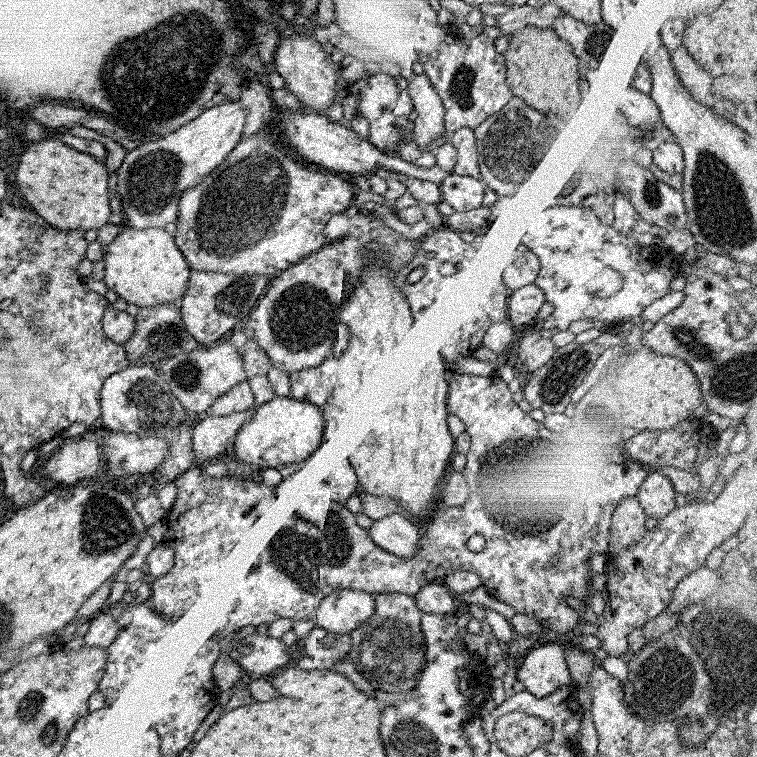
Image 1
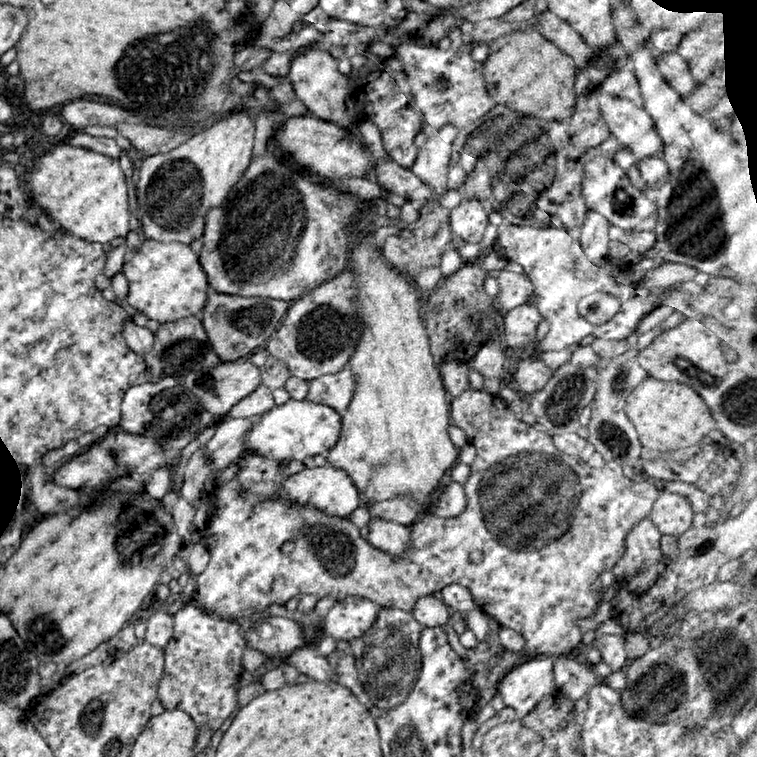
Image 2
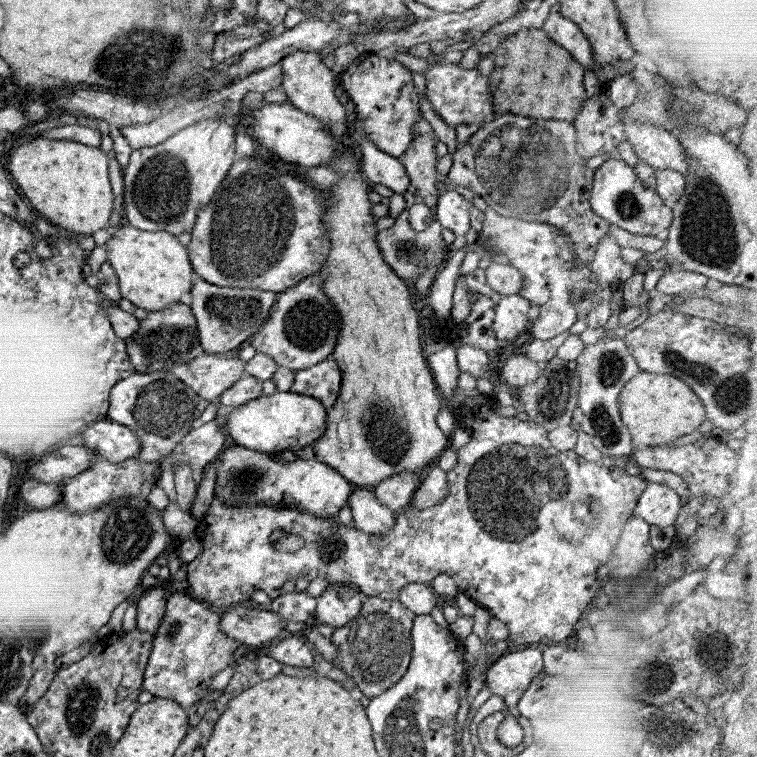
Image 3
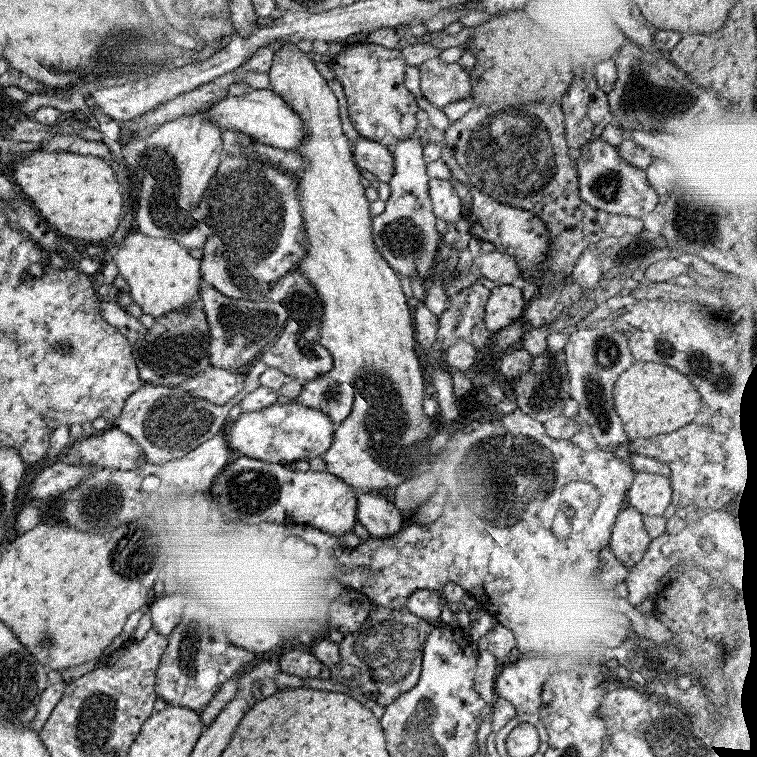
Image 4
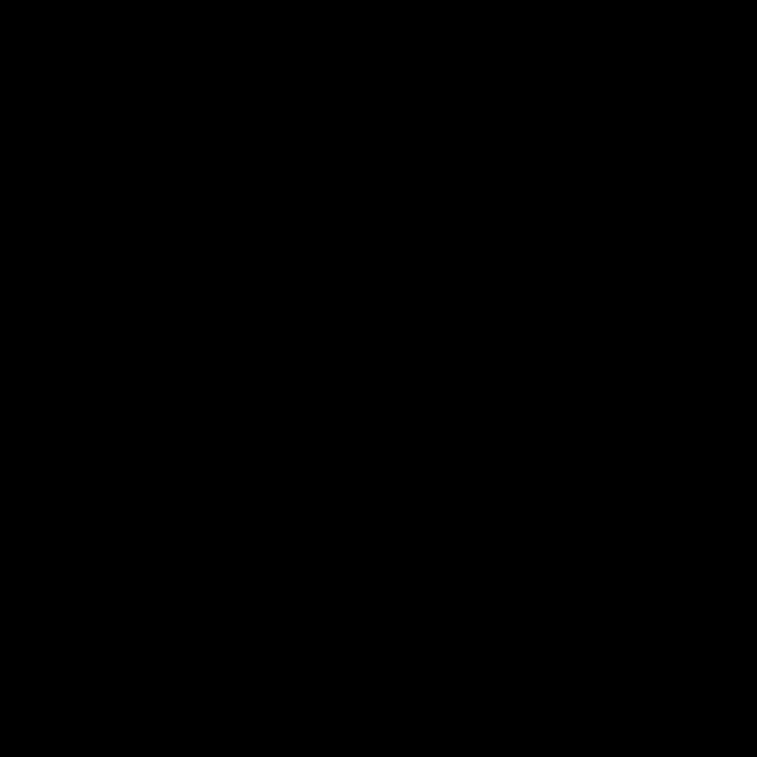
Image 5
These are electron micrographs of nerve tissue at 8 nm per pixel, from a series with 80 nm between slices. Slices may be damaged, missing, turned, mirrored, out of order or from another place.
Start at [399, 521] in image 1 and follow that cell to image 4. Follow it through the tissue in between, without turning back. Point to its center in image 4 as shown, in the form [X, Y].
[375, 511]

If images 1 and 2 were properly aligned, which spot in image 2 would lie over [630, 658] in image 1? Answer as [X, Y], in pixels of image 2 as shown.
[621, 672]

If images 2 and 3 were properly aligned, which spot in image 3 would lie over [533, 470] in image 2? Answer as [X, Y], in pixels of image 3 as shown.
[520, 461]

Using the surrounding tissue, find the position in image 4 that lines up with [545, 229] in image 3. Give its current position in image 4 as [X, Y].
[534, 218]

